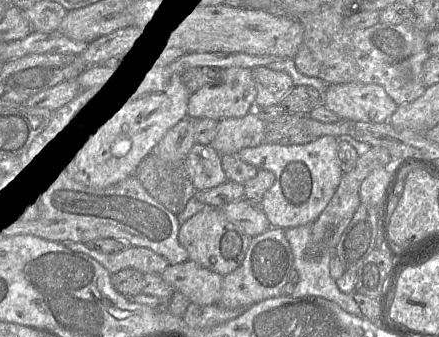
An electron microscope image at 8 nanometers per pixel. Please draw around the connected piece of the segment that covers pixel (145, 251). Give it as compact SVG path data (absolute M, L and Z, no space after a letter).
M65 240L62 243L69 249L88 255L104 266L110 274L114 274L124 268L133 268L146 273L161 273L169 265L161 255L149 248L129 245L124 250L116 253L101 253L90 249L84 243Z

